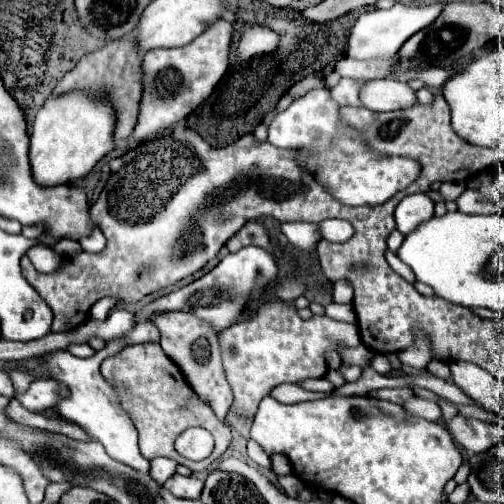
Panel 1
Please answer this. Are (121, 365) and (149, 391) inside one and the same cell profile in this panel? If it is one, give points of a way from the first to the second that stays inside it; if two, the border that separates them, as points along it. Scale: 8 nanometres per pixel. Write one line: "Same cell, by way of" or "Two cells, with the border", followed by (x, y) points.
Same cell, by way of (132, 383)

